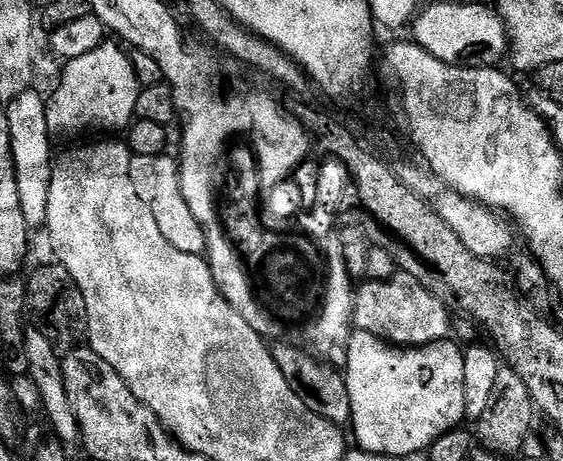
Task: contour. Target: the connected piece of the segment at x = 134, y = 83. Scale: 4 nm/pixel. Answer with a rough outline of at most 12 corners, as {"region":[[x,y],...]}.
{"region":[[107,40],[69,59],[46,103],[51,139],[135,121],[130,55]]}

